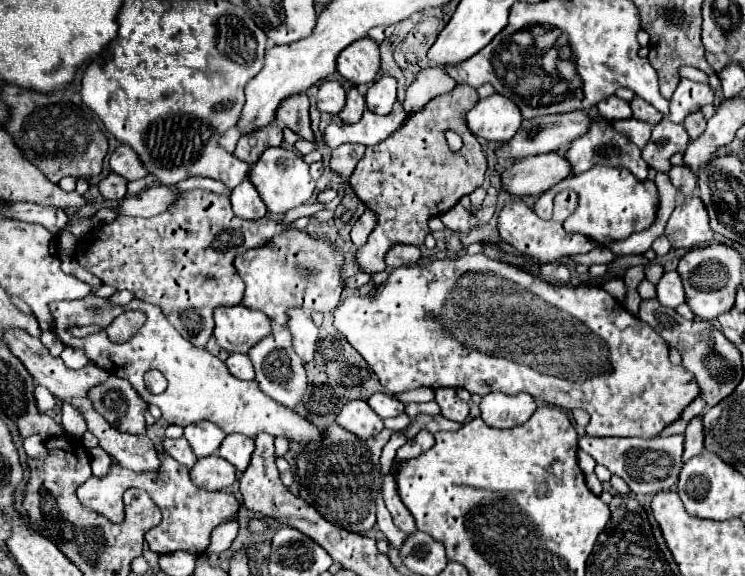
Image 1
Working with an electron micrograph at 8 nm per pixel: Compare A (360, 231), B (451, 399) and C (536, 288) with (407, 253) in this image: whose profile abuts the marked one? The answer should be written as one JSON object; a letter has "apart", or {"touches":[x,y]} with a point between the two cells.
{"A":"apart","B":"apart","C":{"touches":[405,265]}}

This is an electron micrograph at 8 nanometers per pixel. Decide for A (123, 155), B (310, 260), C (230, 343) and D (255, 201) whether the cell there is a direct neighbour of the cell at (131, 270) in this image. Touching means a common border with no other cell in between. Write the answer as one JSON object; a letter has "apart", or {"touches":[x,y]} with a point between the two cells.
{"A":"apart","B":{"touches":[246,251]},"C":{"touches":[213,312]},"D":{"touches":[243,217]}}

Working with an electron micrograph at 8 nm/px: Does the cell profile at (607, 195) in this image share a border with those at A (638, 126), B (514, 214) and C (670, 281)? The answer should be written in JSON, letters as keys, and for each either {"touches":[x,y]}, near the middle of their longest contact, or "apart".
{"A":"apart","B":{"touches":[567,216]},"C":"apart"}

